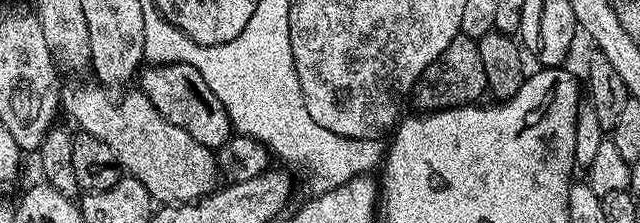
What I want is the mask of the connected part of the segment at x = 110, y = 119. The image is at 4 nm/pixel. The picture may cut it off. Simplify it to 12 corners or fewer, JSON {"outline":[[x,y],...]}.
{"outline":[[68,86],[62,110],[156,204],[217,189],[213,151],[141,89]]}

